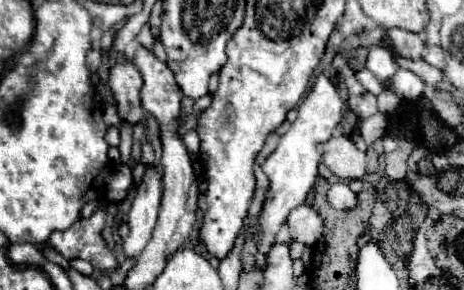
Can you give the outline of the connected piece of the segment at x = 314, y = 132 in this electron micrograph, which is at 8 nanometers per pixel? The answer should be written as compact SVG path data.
M323 73L317 75L311 93L299 105L299 117L295 119L291 129L281 137L277 149L263 163L263 173L271 179L271 189L267 193L267 203L257 221L257 229L259 229L257 263L259 263L259 267L265 267L265 259L273 245L273 237L279 231L279 227L285 223L289 211L305 203L307 193L311 191L315 177L317 177L317 165L319 165L317 143L327 141L333 135L333 129L339 125L341 117L343 117L343 99L339 97L335 83Z

